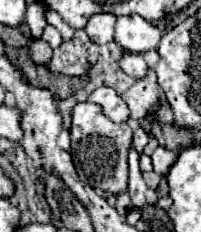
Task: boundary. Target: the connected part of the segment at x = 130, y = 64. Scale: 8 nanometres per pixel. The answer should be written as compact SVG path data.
M125 52L121 58L119 58L119 66L125 74L129 74L131 78L143 78L147 74L147 64L143 60L141 54L131 54L131 52Z

